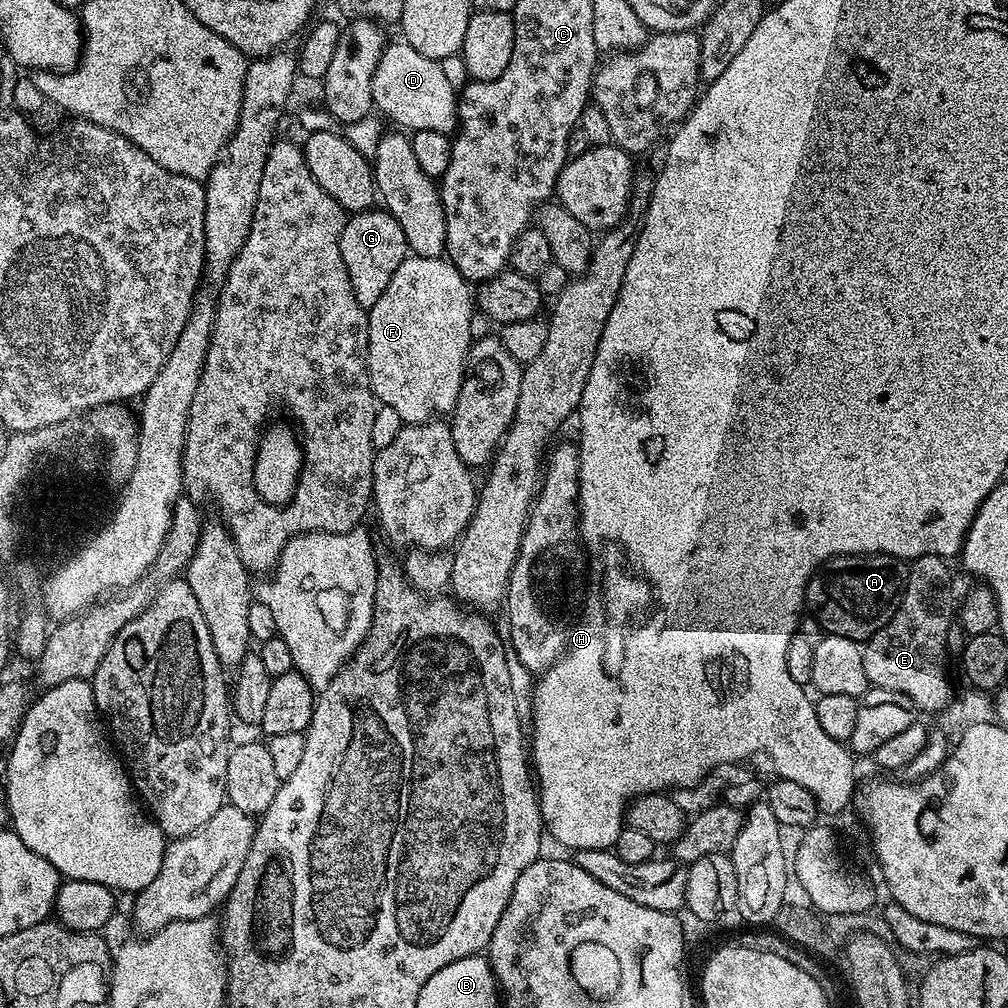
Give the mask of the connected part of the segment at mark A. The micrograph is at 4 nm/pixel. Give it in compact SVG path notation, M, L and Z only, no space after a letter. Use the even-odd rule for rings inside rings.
M837 556L835 560L816 569L808 582L806 608L816 617L825 633L850 638L857 642L866 642L900 609L904 581L906 579L905 561L894 556Z

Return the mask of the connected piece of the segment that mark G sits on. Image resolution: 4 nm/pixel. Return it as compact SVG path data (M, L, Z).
M373 206L366 212L353 212L345 219L340 253L342 262L346 262L346 274L350 274L350 286L354 286L354 298L358 298L366 310L382 298L386 286L390 286L390 278L394 278L394 270L398 270L410 255L402 226L380 206Z

